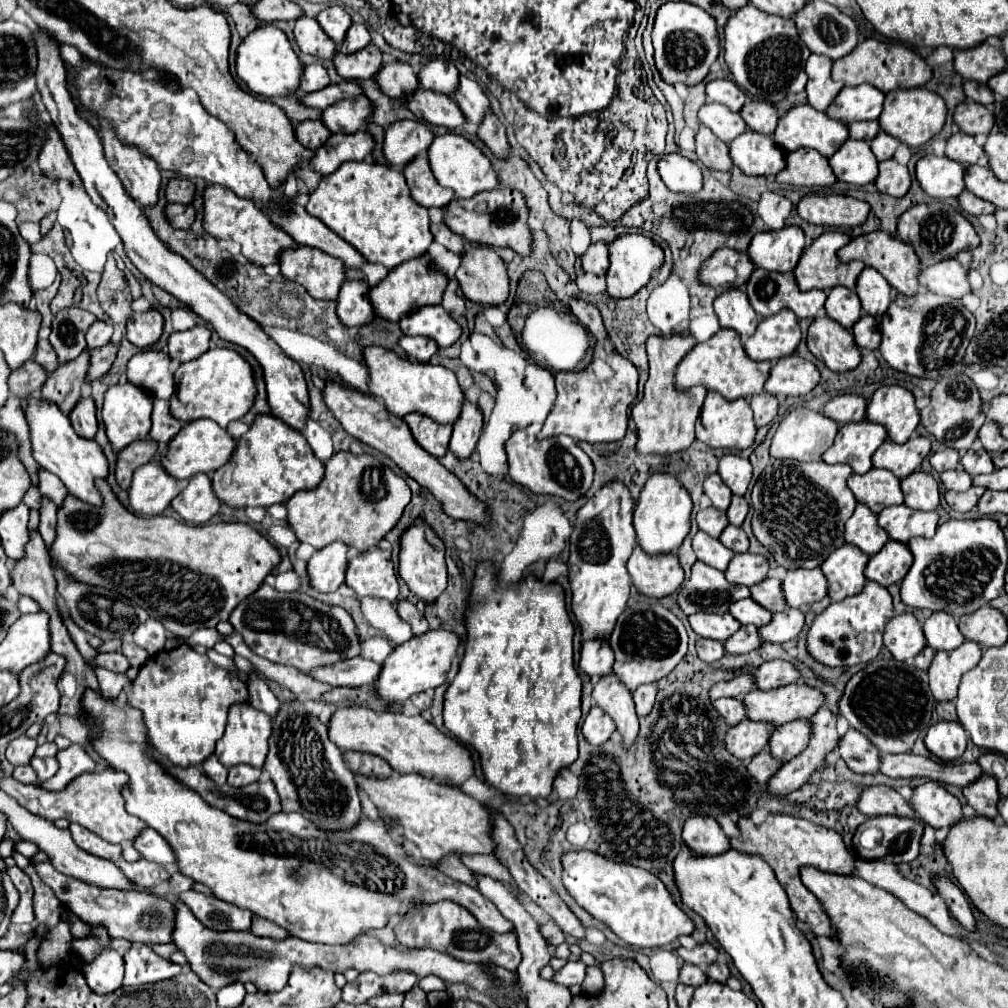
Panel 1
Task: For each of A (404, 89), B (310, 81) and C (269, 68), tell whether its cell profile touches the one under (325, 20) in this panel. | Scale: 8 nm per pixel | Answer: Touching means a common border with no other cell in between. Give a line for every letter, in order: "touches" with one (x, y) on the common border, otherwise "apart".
A: apart
B: apart
C: apart

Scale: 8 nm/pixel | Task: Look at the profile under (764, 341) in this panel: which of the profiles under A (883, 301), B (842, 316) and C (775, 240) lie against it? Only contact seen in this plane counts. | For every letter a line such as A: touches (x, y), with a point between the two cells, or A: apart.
A: apart
B: apart
C: apart

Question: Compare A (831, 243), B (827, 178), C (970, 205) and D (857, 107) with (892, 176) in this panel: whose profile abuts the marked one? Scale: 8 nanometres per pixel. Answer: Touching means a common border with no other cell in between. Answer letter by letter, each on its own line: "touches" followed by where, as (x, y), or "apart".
A: apart
B: apart
C: apart
D: apart

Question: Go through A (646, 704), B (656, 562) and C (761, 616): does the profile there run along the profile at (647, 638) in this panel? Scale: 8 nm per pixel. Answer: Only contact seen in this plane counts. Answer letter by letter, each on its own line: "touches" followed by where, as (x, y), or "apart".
A: touches (643, 684)
B: touches (649, 598)
C: apart

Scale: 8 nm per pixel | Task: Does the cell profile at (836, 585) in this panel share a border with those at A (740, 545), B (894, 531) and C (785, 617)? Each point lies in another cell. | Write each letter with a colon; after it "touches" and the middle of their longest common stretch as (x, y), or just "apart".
A: apart
B: apart
C: apart

